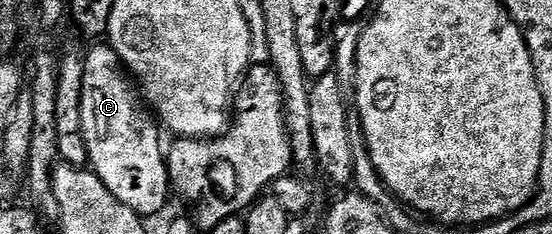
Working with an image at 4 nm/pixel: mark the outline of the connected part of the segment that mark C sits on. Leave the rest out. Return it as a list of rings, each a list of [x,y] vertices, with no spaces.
[[[111,44],[93,45],[96,46],[84,57],[84,83],[82,85],[82,131],[86,135],[88,144],[90,168],[92,172],[98,174],[110,193],[126,207],[133,209],[135,213],[141,215],[160,213],[168,201],[168,189],[170,190],[166,149],[165,146],[160,146],[161,126],[151,112],[148,114],[140,110],[141,98],[134,88],[133,78],[124,62],[120,60],[120,56],[112,49]]]

